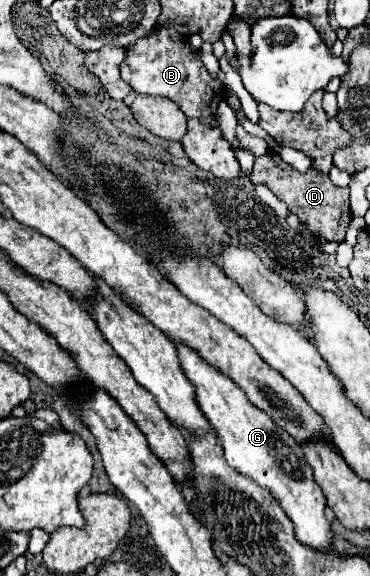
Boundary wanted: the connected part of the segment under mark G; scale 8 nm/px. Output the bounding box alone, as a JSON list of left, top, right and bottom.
[174,342,330,550]

